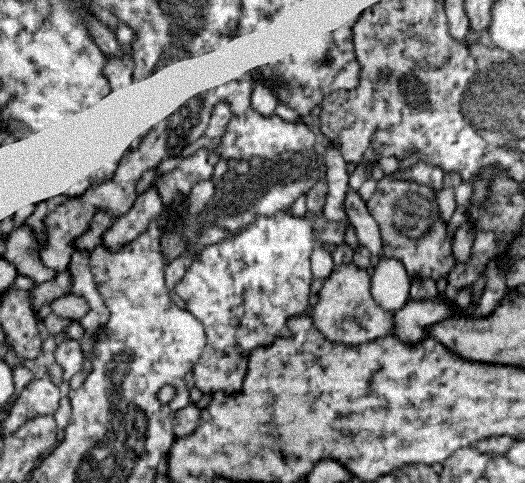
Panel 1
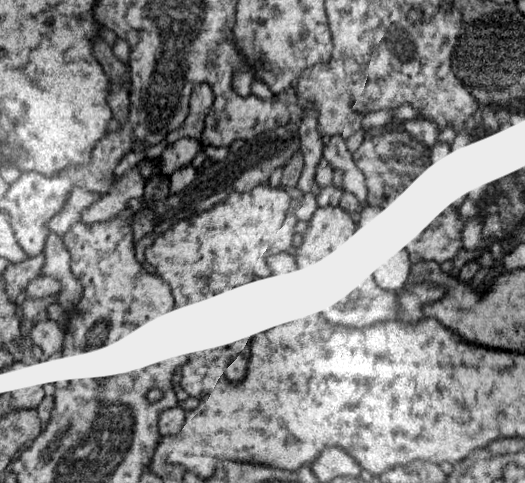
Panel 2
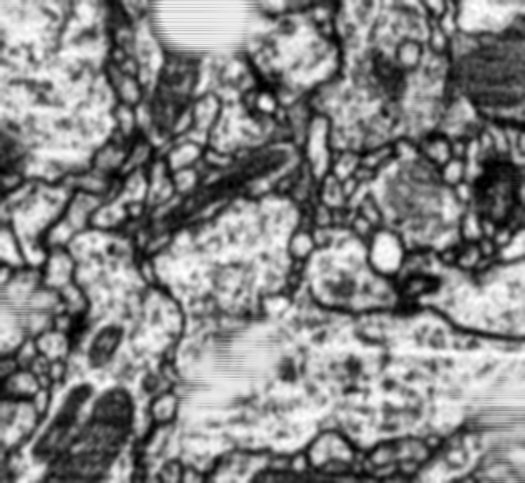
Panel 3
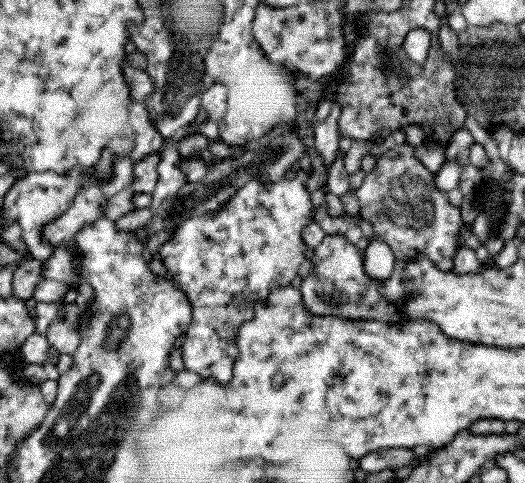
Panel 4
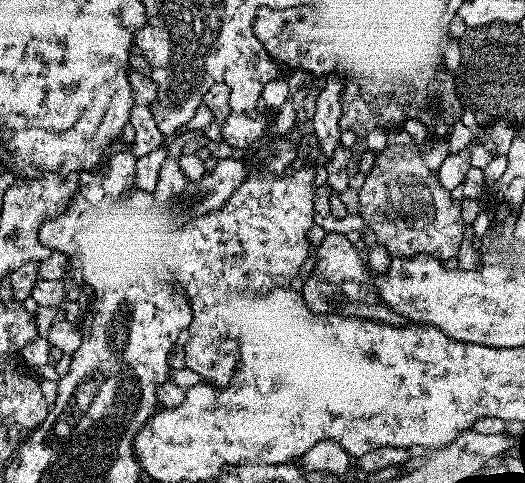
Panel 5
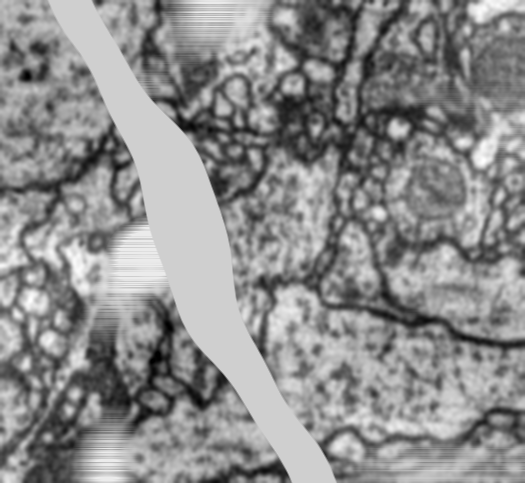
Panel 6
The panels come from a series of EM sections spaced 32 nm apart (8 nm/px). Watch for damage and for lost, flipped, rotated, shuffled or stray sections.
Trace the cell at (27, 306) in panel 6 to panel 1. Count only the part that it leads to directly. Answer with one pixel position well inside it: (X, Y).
(73, 307)

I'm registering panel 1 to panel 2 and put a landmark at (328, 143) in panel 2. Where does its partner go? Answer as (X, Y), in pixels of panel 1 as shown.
(353, 168)

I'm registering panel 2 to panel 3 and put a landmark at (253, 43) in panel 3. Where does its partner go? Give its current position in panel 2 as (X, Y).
(245, 27)

